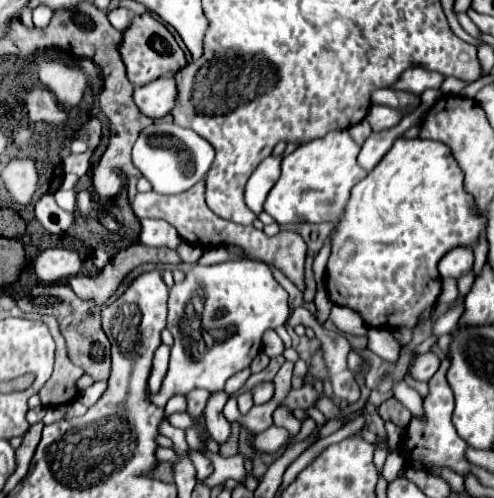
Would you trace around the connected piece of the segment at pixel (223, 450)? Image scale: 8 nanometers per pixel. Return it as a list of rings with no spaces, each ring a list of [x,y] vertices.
[[[232,423],[232,433],[230,433],[228,441],[220,445],[220,455],[230,457],[230,455],[238,453],[238,427],[240,427],[238,423]]]

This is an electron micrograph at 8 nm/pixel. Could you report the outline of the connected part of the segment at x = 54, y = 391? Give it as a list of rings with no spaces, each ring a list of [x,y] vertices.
[[[46,317],[42,321],[50,327],[50,333],[56,341],[56,365],[52,377],[46,381],[46,385],[40,389],[38,395],[44,407],[58,407],[74,401],[74,397],[80,395],[76,389],[76,381],[82,377],[84,371],[68,361],[66,343],[58,329],[58,321],[54,317]]]

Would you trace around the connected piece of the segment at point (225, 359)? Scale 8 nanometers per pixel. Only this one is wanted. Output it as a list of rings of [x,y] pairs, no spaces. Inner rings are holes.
[[[236,259],[216,265],[192,265],[192,269],[186,273],[186,279],[170,289],[166,323],[166,329],[174,337],[170,369],[162,389],[158,393],[150,393],[150,401],[158,407],[164,407],[172,395],[186,395],[196,387],[210,393],[224,391],[228,377],[250,367],[252,359],[260,353],[264,331],[284,325],[288,315],[288,293],[272,277],[272,271],[266,263]],[[194,295],[204,297],[202,311],[198,315],[200,327],[184,329],[186,311],[192,305]]]

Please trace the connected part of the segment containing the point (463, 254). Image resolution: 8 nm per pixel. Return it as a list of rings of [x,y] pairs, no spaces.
[[[456,247],[450,249],[450,253],[446,253],[440,263],[438,263],[438,271],[440,277],[462,277],[464,273],[468,273],[472,269],[474,257],[472,257],[472,249],[470,247]]]

